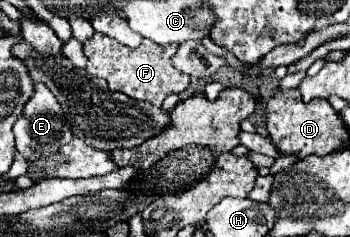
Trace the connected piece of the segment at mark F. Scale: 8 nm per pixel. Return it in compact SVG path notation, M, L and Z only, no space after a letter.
M99 32L83 42L83 54L87 56L87 74L107 80L109 88L115 92L123 92L135 100L147 100L153 106L161 106L169 94L181 94L191 84L191 76L179 72L173 66L171 58L175 56L175 52L177 44L159 46L145 38L139 48L129 48Z

